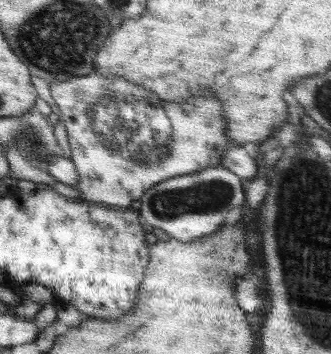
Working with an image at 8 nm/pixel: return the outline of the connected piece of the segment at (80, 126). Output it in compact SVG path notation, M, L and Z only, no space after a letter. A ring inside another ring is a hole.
M95 72L49 84L49 87L51 97L61 111L60 120L65 125L71 146L71 159L79 173L76 189L81 200L127 210L133 201L138 200L147 189L159 182L185 173L195 173L199 169L207 169L207 166L219 166L225 149L232 145L227 143L227 123L221 117L223 103L215 97L163 103L159 97L155 97L155 93L147 91L141 85L129 83L123 77L101 77L101 74ZM143 97L147 97L149 101L157 101L167 111L173 129L169 125L165 111L159 105L143 101Z

